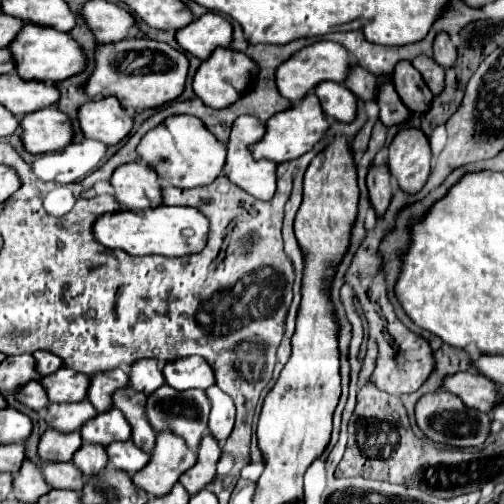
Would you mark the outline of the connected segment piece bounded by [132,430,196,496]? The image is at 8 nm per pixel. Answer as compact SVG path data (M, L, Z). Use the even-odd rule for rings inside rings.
M170 430L156 432L156 446L150 452L150 462L132 474L132 482L152 496L164 496L178 478L196 462L196 452Z

